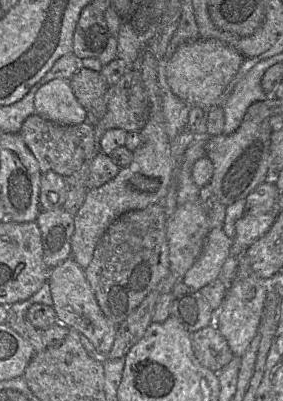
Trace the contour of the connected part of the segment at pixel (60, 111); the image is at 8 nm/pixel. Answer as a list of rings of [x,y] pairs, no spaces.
[[[54,79],[35,94],[36,114],[61,125],[76,125],[87,121],[87,113],[77,100],[69,80]]]

